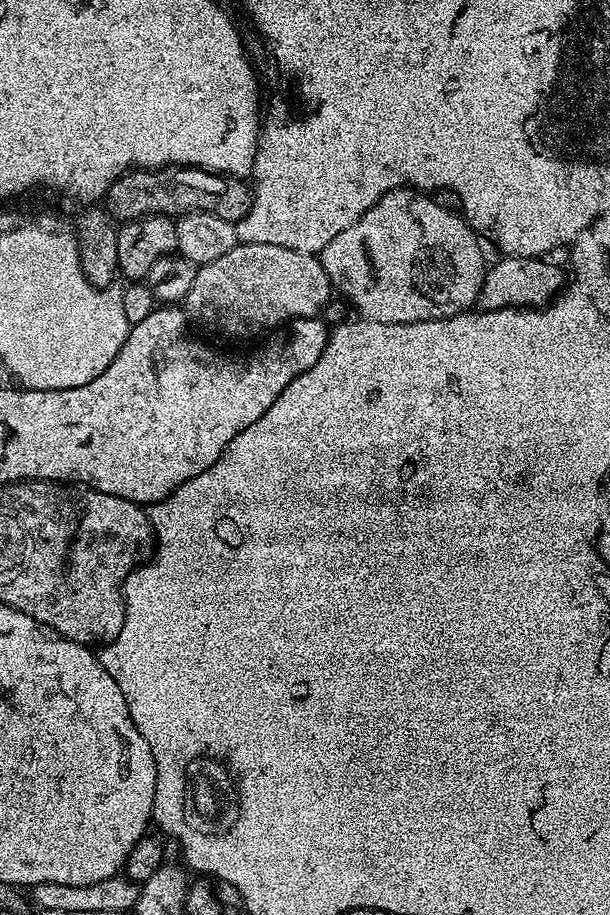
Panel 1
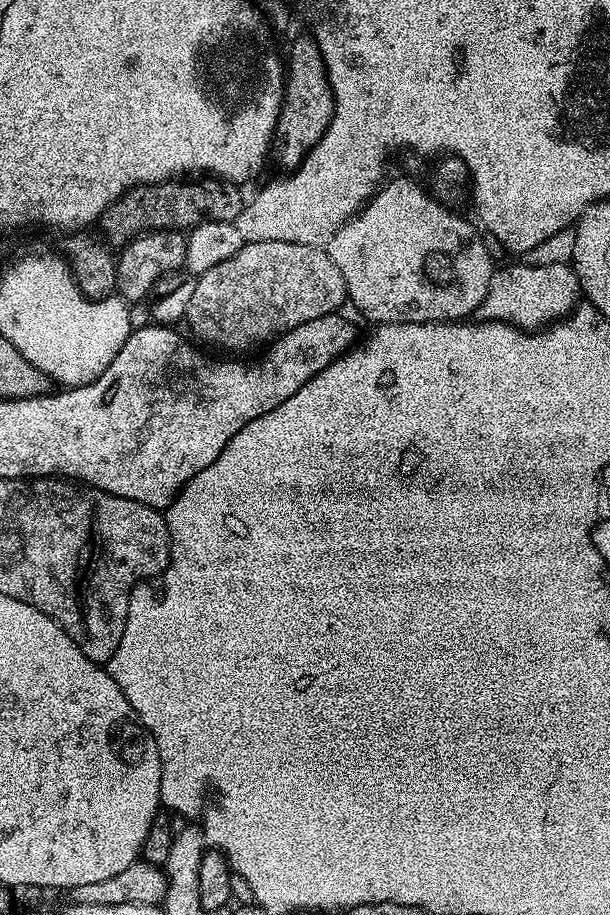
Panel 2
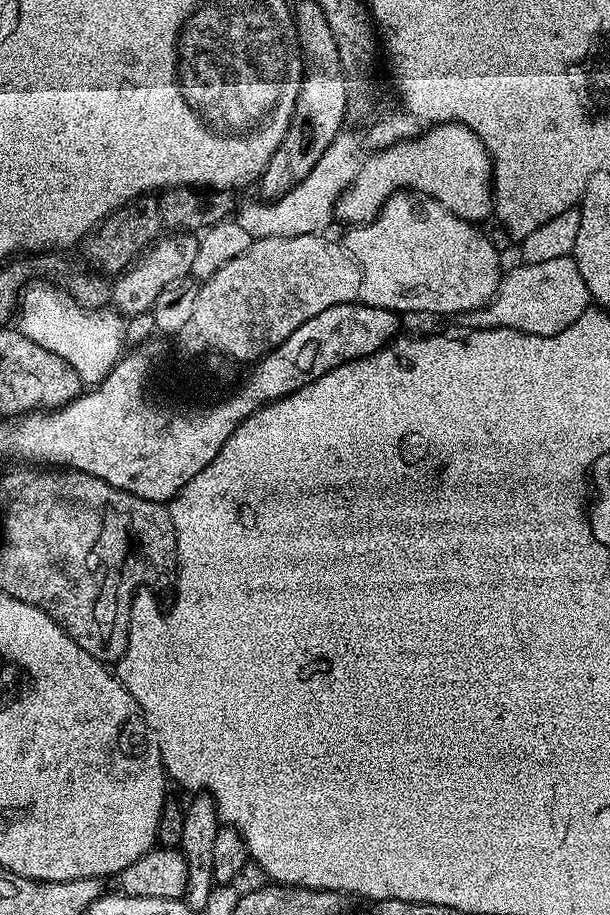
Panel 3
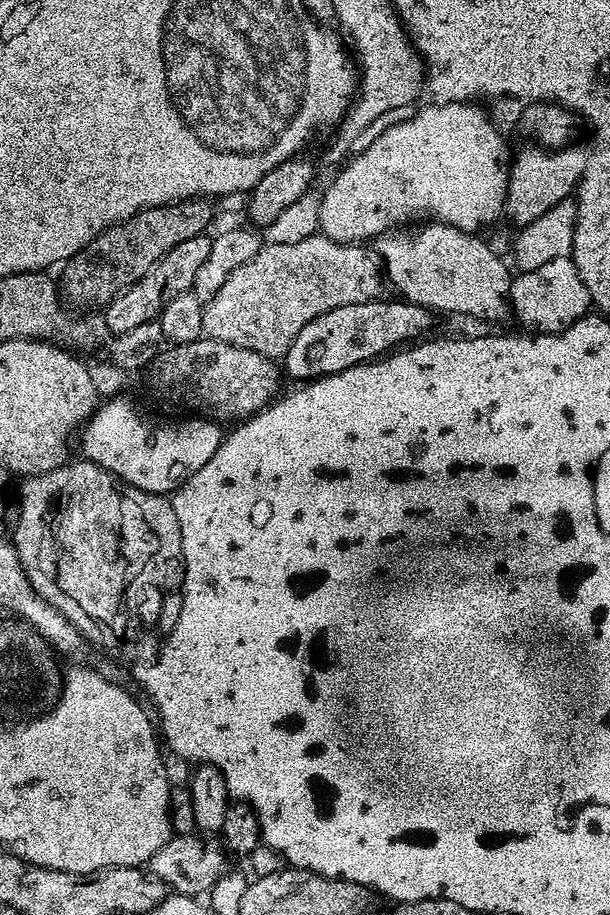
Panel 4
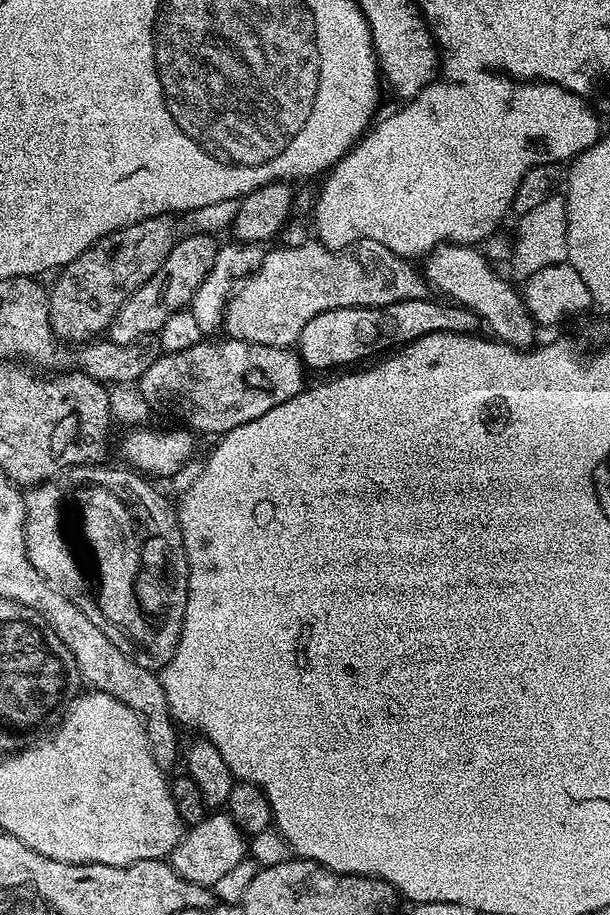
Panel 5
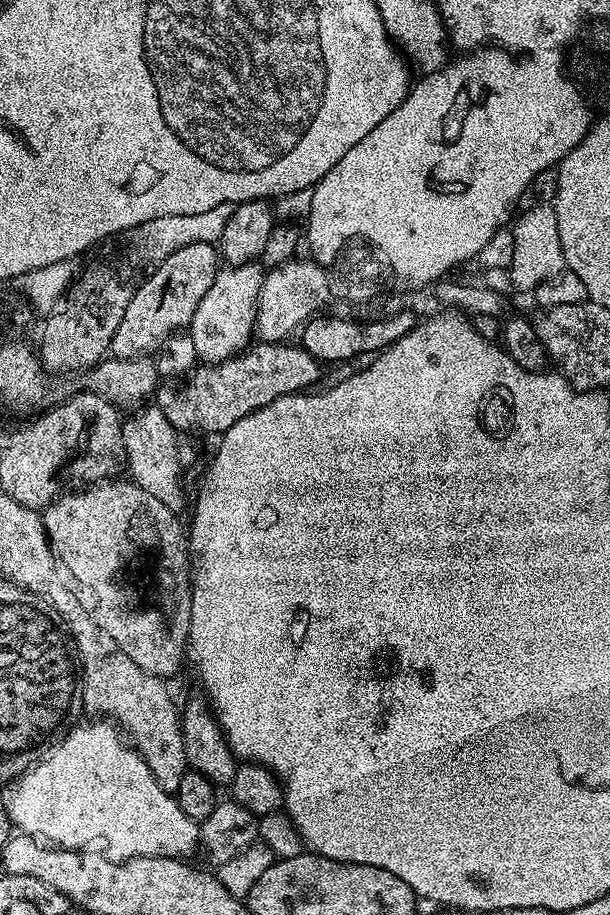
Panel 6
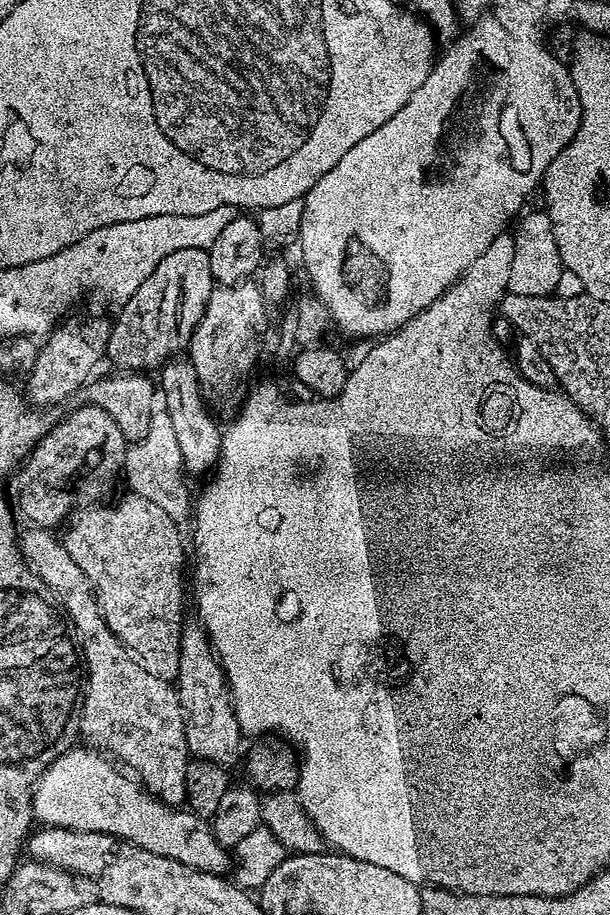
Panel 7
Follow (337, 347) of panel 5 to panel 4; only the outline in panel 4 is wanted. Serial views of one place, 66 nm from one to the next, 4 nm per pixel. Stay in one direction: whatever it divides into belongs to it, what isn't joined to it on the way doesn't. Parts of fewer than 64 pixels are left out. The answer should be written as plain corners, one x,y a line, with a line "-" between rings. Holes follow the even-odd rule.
403,298
386,299
338,306
337,309
328,310
306,322
306,326
298,331
293,344
282,357
283,371
300,380
296,382
319,380
322,376
338,374
356,364
367,364
369,360
383,357
427,333
424,331
431,326
434,319
429,309

